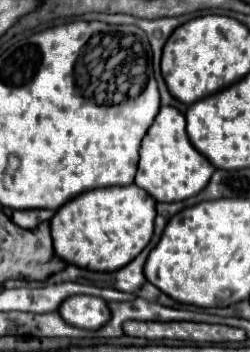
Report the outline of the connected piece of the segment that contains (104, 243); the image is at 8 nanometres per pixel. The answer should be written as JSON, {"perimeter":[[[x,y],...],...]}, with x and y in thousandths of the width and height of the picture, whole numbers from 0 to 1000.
{"perimeter":[[[552,526],[368,537],[248,582],[216,611],[216,713],[264,747],[360,770],[464,770],[608,679],[624,571]]]}

